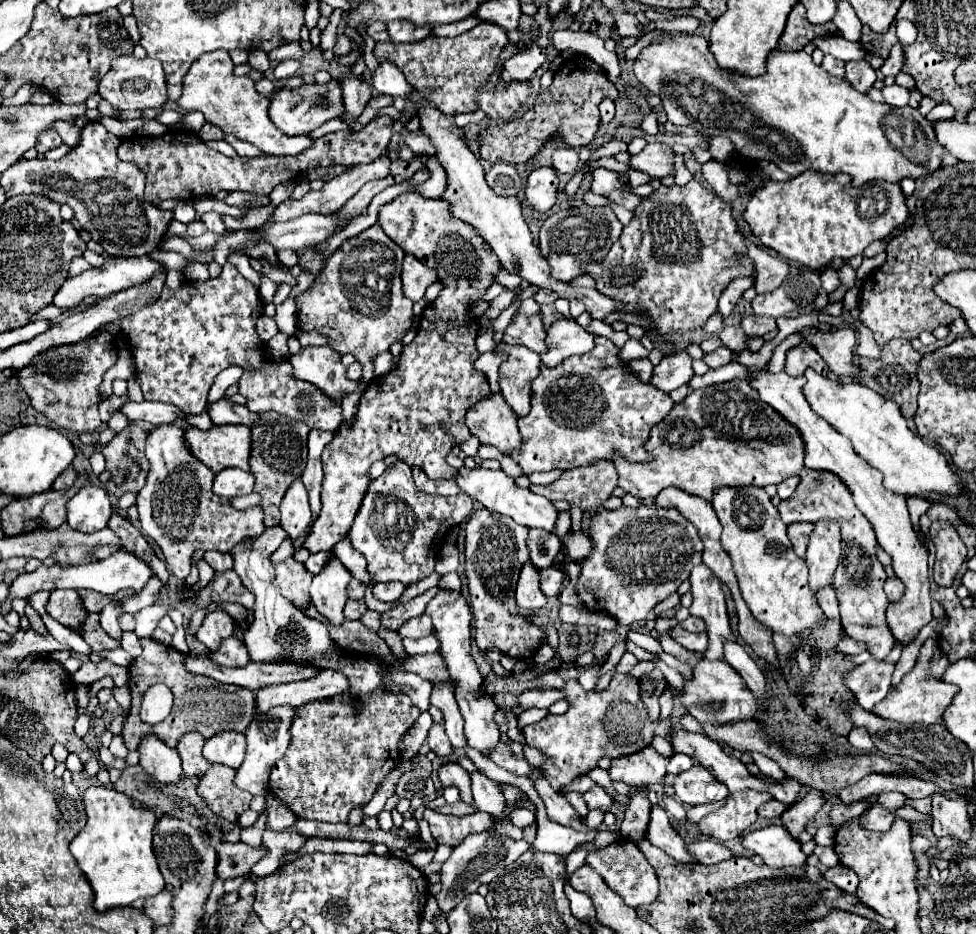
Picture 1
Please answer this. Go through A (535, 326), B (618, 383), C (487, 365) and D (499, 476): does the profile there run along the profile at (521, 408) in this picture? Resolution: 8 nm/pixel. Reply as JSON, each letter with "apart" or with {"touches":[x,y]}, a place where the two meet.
{"A":{"touches":[521,346]},"B":{"touches":[530,391]},"C":{"touches":[500,366]},"D":"apart"}

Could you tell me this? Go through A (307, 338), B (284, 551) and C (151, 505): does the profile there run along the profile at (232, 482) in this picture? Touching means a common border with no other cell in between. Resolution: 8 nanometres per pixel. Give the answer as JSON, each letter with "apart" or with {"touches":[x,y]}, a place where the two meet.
{"A":"apart","B":"apart","C":{"touches":[214,492]}}

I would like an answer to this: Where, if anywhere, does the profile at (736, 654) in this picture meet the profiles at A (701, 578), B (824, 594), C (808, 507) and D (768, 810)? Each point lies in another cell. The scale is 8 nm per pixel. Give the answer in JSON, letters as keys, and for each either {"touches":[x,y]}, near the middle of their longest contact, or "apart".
{"A":{"touches":[723,646]},"B":"apart","C":"apart","D":"apart"}

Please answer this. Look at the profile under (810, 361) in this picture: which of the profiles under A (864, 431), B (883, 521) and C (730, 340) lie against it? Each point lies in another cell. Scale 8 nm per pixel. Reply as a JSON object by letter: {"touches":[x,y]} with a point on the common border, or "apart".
{"A":{"touches":[814,371]},"B":{"touches":[791,375]},"C":"apart"}

